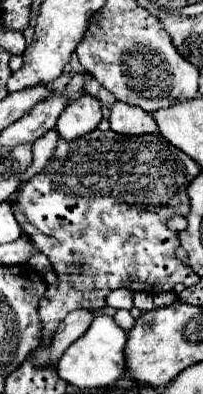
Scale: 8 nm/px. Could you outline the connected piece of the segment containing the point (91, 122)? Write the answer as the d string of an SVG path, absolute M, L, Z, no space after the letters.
M83 93L79 101L69 103L57 121L57 131L63 139L71 141L93 131L101 121L101 103L97 97Z

